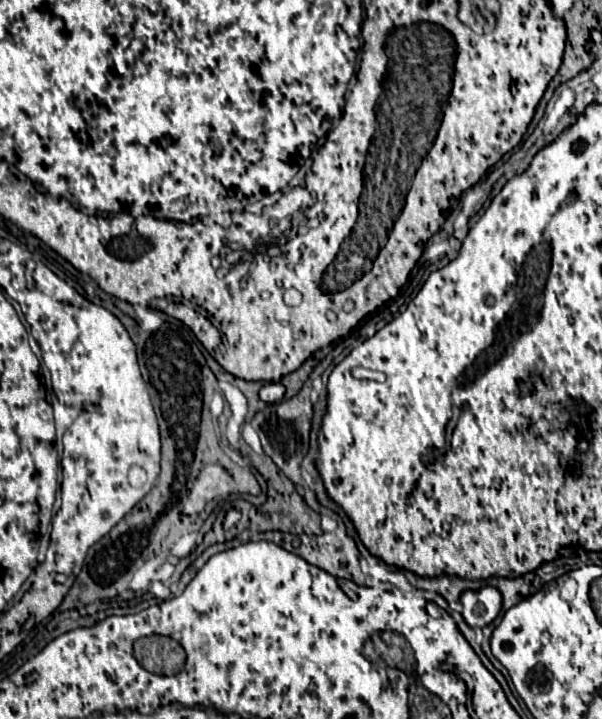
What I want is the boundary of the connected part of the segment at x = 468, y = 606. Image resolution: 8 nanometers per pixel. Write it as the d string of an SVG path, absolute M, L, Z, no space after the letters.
M491 585L481 587L479 591L463 591L461 605L461 615L467 621L467 625L485 627L501 611L501 593Z

